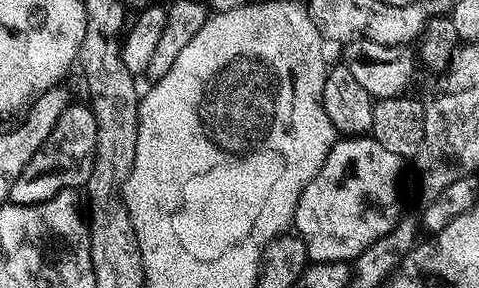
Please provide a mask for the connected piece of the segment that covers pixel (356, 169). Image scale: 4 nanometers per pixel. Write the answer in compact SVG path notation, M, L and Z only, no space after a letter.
M343 137L331 146L331 152L321 169L305 185L295 207L294 230L307 246L307 258L311 263L346 263L356 255L365 253L373 241L386 231L395 228L401 217L395 202L399 199L399 174L403 171L404 160L397 153L389 153L385 145L370 137Z

